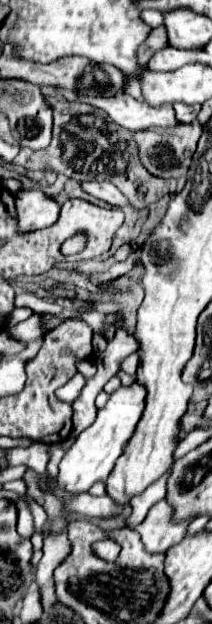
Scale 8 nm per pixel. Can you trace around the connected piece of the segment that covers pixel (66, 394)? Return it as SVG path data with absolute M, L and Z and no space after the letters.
M75 374L65 386L61 386L61 390L57 390L57 396L59 396L63 402L69 402L69 404L71 404L71 402L79 396L83 382L86 382L84 376L82 374Z

